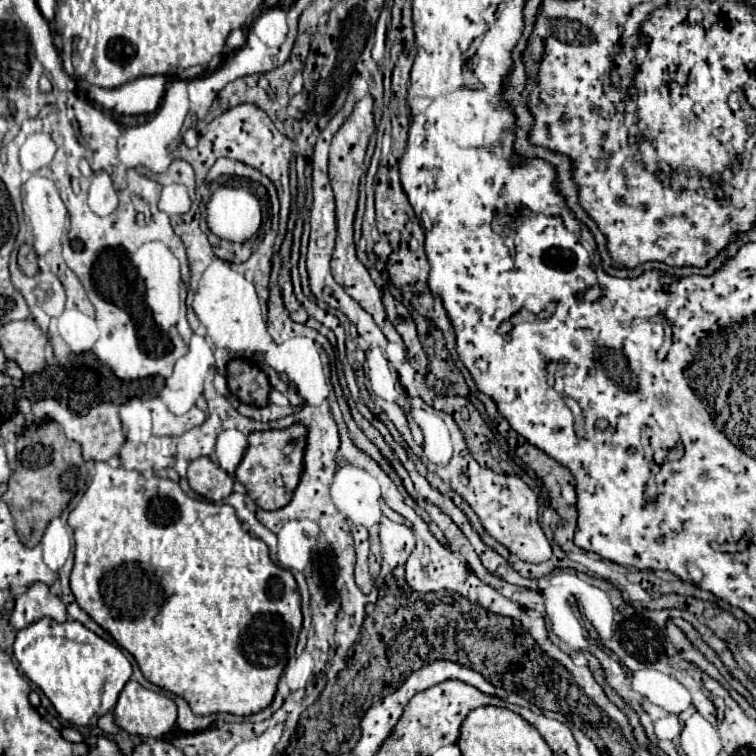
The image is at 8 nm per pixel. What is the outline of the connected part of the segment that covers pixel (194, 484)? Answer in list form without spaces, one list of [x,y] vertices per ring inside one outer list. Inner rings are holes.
[[[200,457],[188,465],[188,483],[198,495],[210,501],[222,501],[232,493],[234,479],[212,459]]]

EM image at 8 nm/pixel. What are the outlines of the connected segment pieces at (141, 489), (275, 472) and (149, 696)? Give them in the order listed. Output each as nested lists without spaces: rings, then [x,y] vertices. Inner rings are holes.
[[[94,463],[94,469],[96,469],[96,473],[92,477],[90,487],[86,489],[86,493],[78,501],[78,505],[70,511],[70,527],[74,529],[74,539],[76,539],[74,583],[70,579],[70,585],[74,585],[74,597],[76,597],[76,603],[80,605],[80,609],[86,611],[102,629],[106,629],[114,637],[114,641],[122,649],[126,649],[136,659],[142,675],[150,683],[184,697],[196,715],[232,713],[232,715],[244,717],[244,715],[252,715],[252,713],[258,713],[264,707],[268,707],[274,699],[278,679],[280,679],[284,667],[288,665],[288,659],[290,659],[288,651],[290,651],[290,647],[292,649],[296,647],[298,633],[302,629],[300,593],[296,591],[298,587],[296,587],[292,573],[276,567],[270,561],[266,543],[258,537],[252,537],[248,531],[242,529],[242,523],[230,505],[214,505],[204,499],[192,499],[172,479],[162,479],[162,477],[146,479],[138,471],[128,471],[124,467],[110,467],[108,463]],[[138,595],[162,595],[162,603],[164,603],[164,599],[168,599],[168,595],[184,595],[184,599],[188,599],[188,631],[176,631],[176,635],[164,635],[164,631],[160,631],[156,625],[156,617],[160,613],[160,601],[158,601],[158,607],[150,607],[150,611],[148,609],[138,611]]]
[[[294,423],[278,431],[254,431],[248,435],[248,447],[244,459],[236,469],[236,479],[246,487],[248,495],[260,509],[274,511],[290,503],[300,475],[304,473],[304,451],[306,451],[306,427]]]
[[[136,681],[124,685],[114,715],[124,731],[142,737],[164,737],[174,729],[178,719],[176,703],[170,697],[144,689]]]

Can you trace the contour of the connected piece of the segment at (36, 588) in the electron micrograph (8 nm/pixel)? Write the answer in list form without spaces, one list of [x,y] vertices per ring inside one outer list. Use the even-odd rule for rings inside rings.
[[[34,583],[24,595],[16,597],[16,605],[10,615],[10,625],[14,629],[24,629],[44,617],[64,623],[66,607],[60,597],[54,597],[44,583]]]

